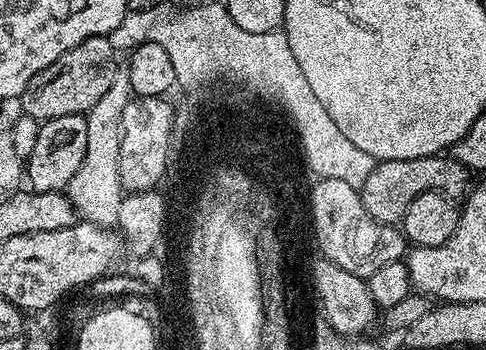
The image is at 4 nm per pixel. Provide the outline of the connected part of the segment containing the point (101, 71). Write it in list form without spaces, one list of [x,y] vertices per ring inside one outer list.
[[[107,36],[82,40],[82,44],[58,56],[54,64],[42,68],[42,72],[26,84],[18,99],[22,114],[33,117],[39,123],[58,120],[58,116],[87,115],[94,104],[102,100],[102,95],[110,92],[110,84],[114,84],[118,73],[116,58],[118,52],[111,47]]]

